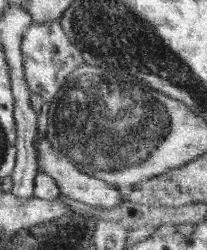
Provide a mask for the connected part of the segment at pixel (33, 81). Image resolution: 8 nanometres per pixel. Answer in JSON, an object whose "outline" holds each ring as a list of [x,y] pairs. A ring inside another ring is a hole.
{"outline":[[[33,23],[24,33],[22,44],[23,75],[32,93],[38,93],[43,101],[51,101],[59,89],[67,84],[67,77],[85,64],[83,53],[63,30],[61,23]]]}

